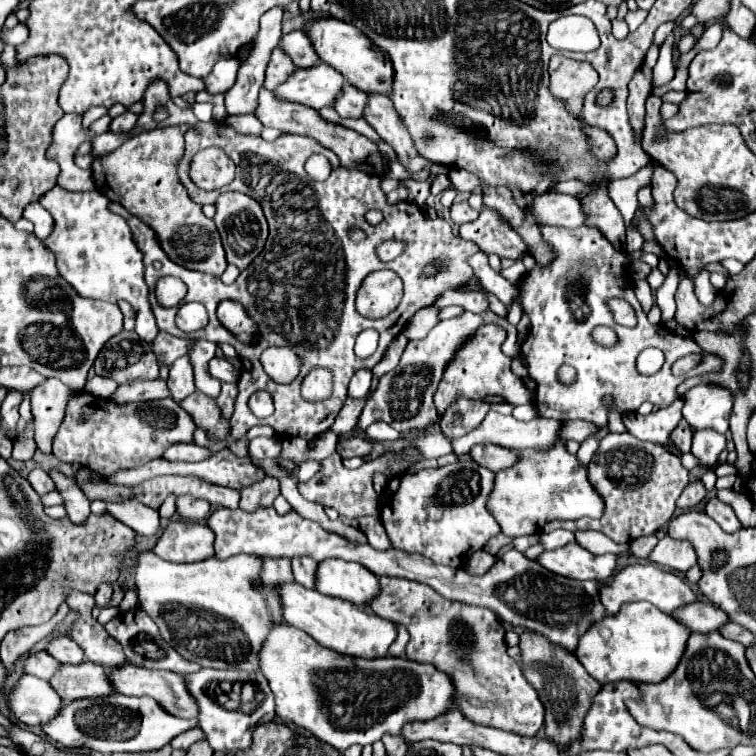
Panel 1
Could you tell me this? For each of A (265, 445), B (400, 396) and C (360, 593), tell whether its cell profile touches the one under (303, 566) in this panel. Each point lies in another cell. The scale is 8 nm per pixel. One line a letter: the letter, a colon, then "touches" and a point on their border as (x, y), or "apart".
A: apart
B: apart
C: touches (315, 574)

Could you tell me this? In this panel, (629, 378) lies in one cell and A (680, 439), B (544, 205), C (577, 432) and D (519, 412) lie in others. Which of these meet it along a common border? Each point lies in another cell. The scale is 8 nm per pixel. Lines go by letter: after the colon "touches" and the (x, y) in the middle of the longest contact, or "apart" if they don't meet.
A: apart
B: touches (562, 226)
C: touches (582, 420)
D: touches (536, 408)

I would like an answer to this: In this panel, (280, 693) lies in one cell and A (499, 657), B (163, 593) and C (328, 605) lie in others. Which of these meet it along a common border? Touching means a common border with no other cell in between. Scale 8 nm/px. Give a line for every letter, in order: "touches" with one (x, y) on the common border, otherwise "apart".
A: touches (437, 669)
B: touches (261, 646)
C: touches (330, 647)

